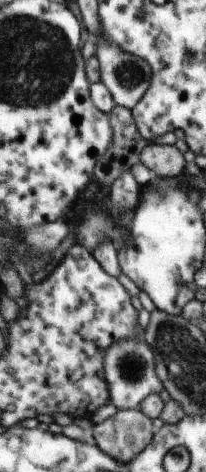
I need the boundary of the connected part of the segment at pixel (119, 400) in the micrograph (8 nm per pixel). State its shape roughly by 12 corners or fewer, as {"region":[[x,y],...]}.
{"region":[[123,339],[103,353],[110,404],[137,409],[162,384],[152,350]]}

